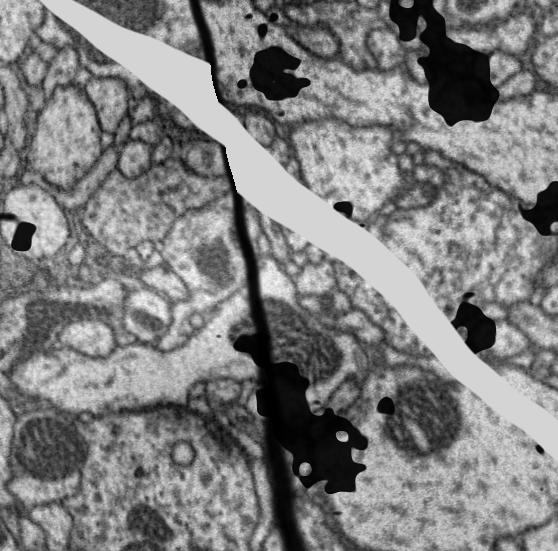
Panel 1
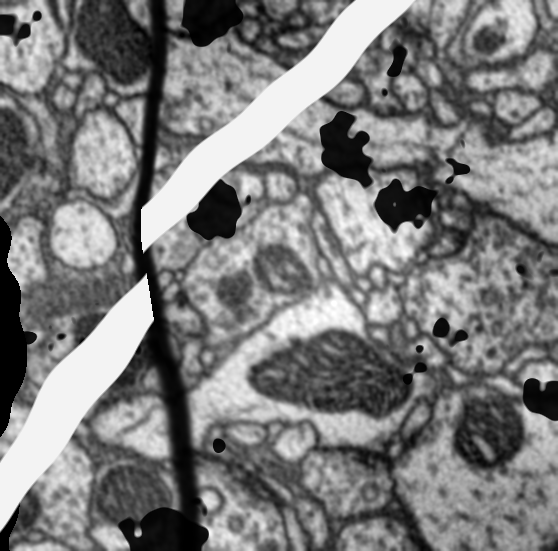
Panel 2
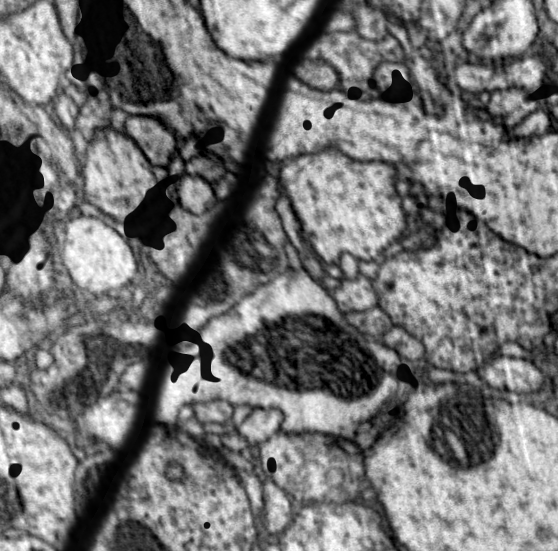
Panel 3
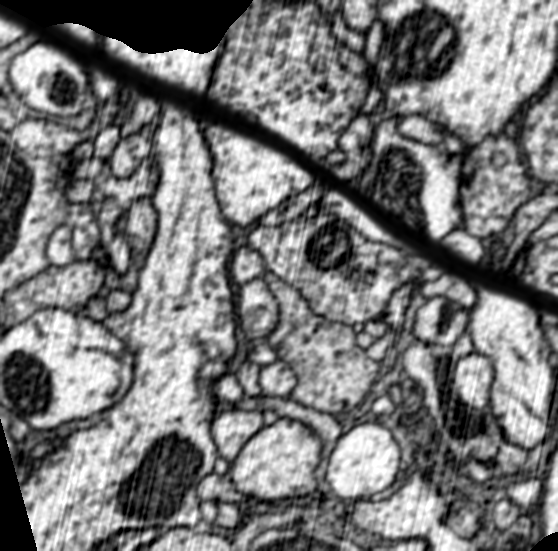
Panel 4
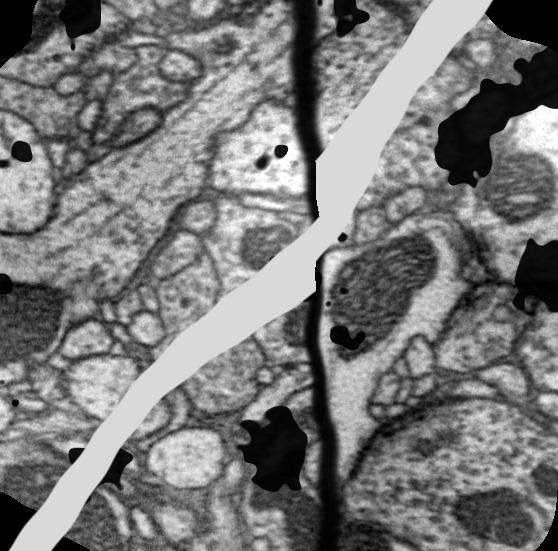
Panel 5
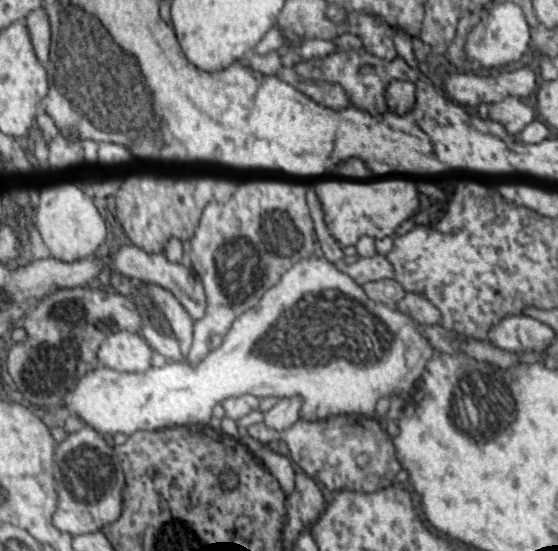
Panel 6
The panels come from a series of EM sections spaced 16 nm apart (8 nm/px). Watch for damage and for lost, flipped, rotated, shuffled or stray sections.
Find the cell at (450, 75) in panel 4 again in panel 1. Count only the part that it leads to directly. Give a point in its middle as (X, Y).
(433, 471)

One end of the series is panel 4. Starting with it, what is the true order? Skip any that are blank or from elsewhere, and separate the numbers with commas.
4, 2, 1, 3, 5, 6

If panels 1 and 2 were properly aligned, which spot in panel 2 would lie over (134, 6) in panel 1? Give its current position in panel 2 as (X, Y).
(134, 51)

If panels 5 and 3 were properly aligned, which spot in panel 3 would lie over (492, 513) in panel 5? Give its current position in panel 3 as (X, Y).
(141, 550)

